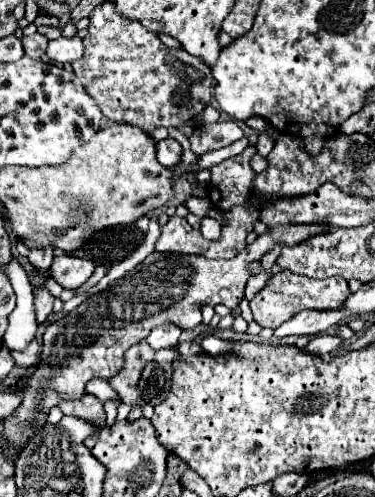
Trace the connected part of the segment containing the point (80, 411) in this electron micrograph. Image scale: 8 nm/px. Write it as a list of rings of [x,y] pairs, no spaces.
[[[84,394],[80,400],[72,400],[72,402],[62,400],[60,408],[62,408],[64,416],[74,416],[74,418],[86,420],[86,422],[94,424],[96,430],[104,428],[104,424],[106,424],[106,414],[104,414],[102,402],[92,394]]]

